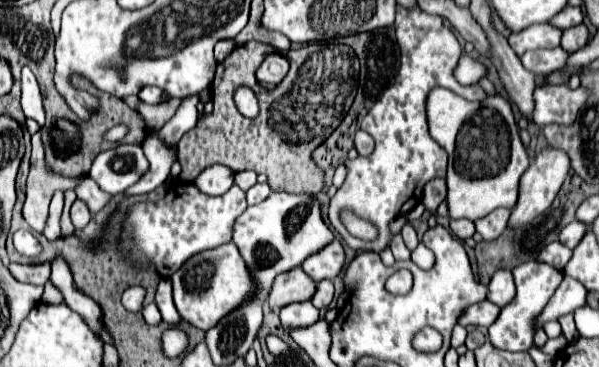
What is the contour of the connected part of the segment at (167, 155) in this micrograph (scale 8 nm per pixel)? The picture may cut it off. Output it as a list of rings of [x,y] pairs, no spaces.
[[[147,134],[143,142],[143,150],[149,160],[149,172],[135,186],[127,190],[129,194],[147,194],[159,188],[169,178],[171,166],[177,160],[177,148],[163,142],[159,134]]]

